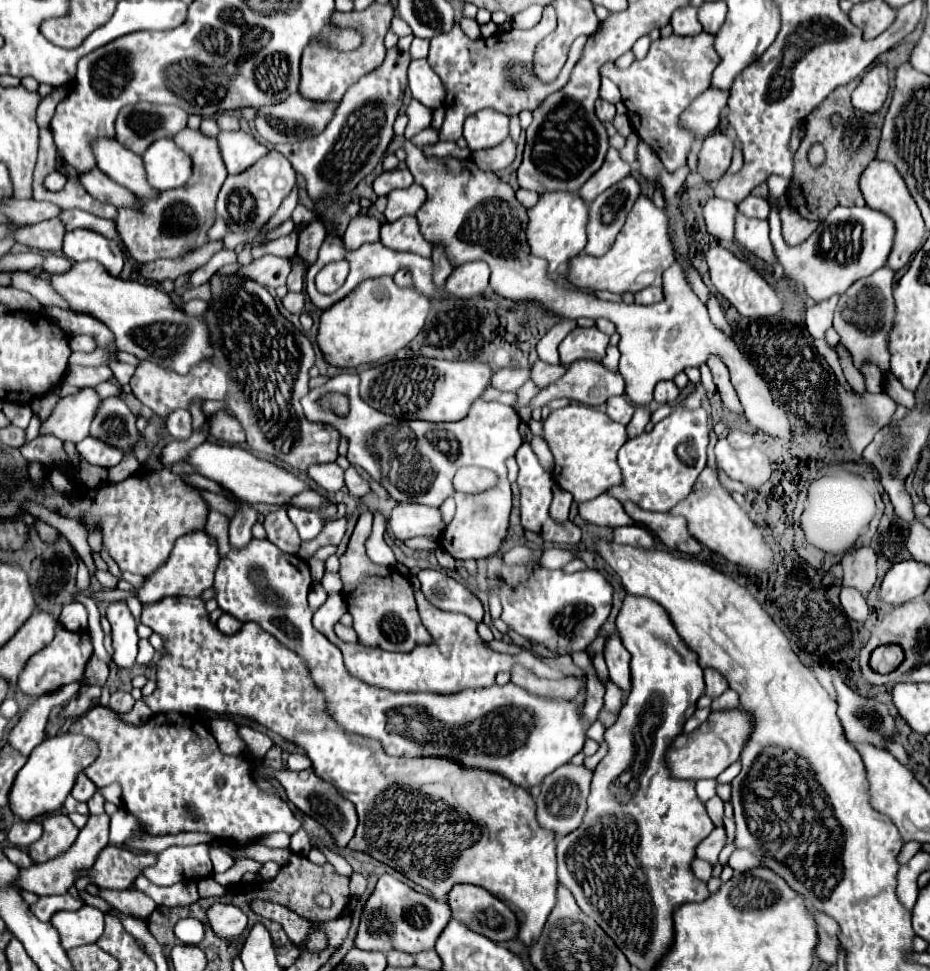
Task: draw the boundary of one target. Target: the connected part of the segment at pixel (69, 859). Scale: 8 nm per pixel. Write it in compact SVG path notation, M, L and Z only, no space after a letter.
M106 813L90 815L86 827L80 829L78 839L74 841L74 845L64 855L60 855L52 861L28 867L28 869L20 869L20 877L16 881L18 887L22 887L24 891L32 891L36 895L62 895L62 893L66 893L68 887L72 887L76 881L76 871L92 867L98 851L102 851L109 844L109 825L110 816Z

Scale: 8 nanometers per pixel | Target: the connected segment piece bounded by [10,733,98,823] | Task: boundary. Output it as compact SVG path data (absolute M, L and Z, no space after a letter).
M84 735L46 737L28 757L28 763L18 771L18 779L10 789L10 809L18 821L32 821L46 813L56 813L70 795L76 775L82 773L98 755L98 745Z

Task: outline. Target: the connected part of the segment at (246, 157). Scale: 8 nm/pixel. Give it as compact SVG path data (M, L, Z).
M238 129L238 131L222 131L218 135L220 153L226 163L228 173L236 175L254 165L260 157L268 153L268 147L258 143L250 133Z

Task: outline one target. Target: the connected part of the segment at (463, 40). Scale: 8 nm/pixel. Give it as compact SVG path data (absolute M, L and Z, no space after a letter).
M548 5L548 7L544 7L544 15L542 15L540 23L536 27L528 29L528 31L518 31L518 29L500 31L490 39L472 41L462 33L460 25L456 23L450 33L436 35L430 41L428 63L442 77L442 81L448 89L448 95L446 95L446 101L444 101L446 119L444 119L444 125L440 129L440 139L442 141L458 141L462 137L464 119L468 115L476 113L478 109L492 107L492 109L506 113L506 115L520 113L522 109L534 111L550 93L562 89L568 83L570 73L572 73L576 61L582 55L586 37L578 37L578 41L572 43L568 61L566 61L566 65L564 65L564 69L562 69L562 73L556 81L552 81L548 85L540 83L532 75L532 69L526 69L526 63L530 65L533 62L534 47L548 33L551 33L555 26L557 26L557 15L554 7Z

